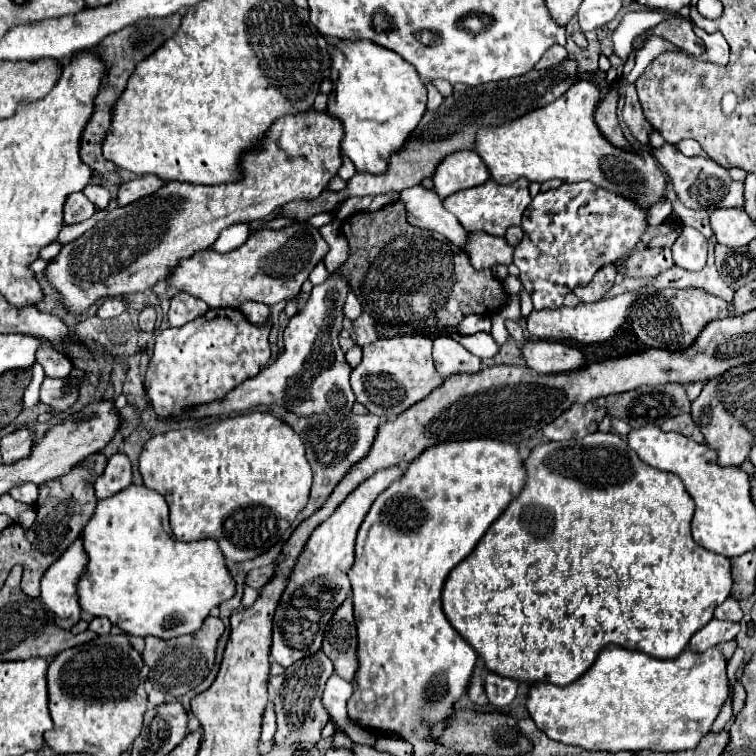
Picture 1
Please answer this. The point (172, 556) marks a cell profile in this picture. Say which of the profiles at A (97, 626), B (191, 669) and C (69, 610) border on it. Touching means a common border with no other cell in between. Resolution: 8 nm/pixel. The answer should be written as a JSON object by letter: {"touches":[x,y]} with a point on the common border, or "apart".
{"A":{"touches":[105,618]},"B":{"touches":[179,635]},"C":{"touches":[81,573]}}

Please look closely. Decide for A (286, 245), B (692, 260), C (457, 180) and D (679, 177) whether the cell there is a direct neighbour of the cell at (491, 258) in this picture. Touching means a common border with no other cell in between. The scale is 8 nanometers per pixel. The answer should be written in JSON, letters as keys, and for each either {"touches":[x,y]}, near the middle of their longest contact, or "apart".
{"A":"apart","B":"apart","C":"apart","D":"apart"}

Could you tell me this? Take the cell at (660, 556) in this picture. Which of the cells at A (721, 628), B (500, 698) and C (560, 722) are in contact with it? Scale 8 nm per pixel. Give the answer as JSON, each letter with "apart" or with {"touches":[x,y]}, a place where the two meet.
{"A":{"touches":[697,631]},"B":{"touches":[504,675]},"C":{"touches":[598,655]}}

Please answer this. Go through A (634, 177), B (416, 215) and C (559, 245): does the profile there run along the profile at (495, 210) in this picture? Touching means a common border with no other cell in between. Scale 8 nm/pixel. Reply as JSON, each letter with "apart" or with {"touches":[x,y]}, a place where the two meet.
{"A":{"touches":[509,183]},"B":{"touches":[454,215]},"C":{"touches":[524,211]}}

